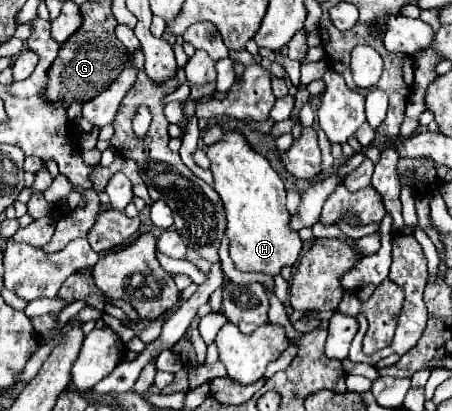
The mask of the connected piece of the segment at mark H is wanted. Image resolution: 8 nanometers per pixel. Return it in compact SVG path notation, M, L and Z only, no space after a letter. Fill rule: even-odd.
M231 132L223 138L223 142L209 146L207 156L211 160L211 172L215 176L215 190L221 196L225 212L227 212L227 230L225 232L231 240L229 256L235 262L237 270L263 272L263 274L275 276L281 272L283 266L293 266L299 258L303 242L301 242L299 234L289 228L291 214L285 208L285 186L283 186L283 180L279 178L279 174L269 166L269 162L263 156L253 152L253 148L237 132Z

